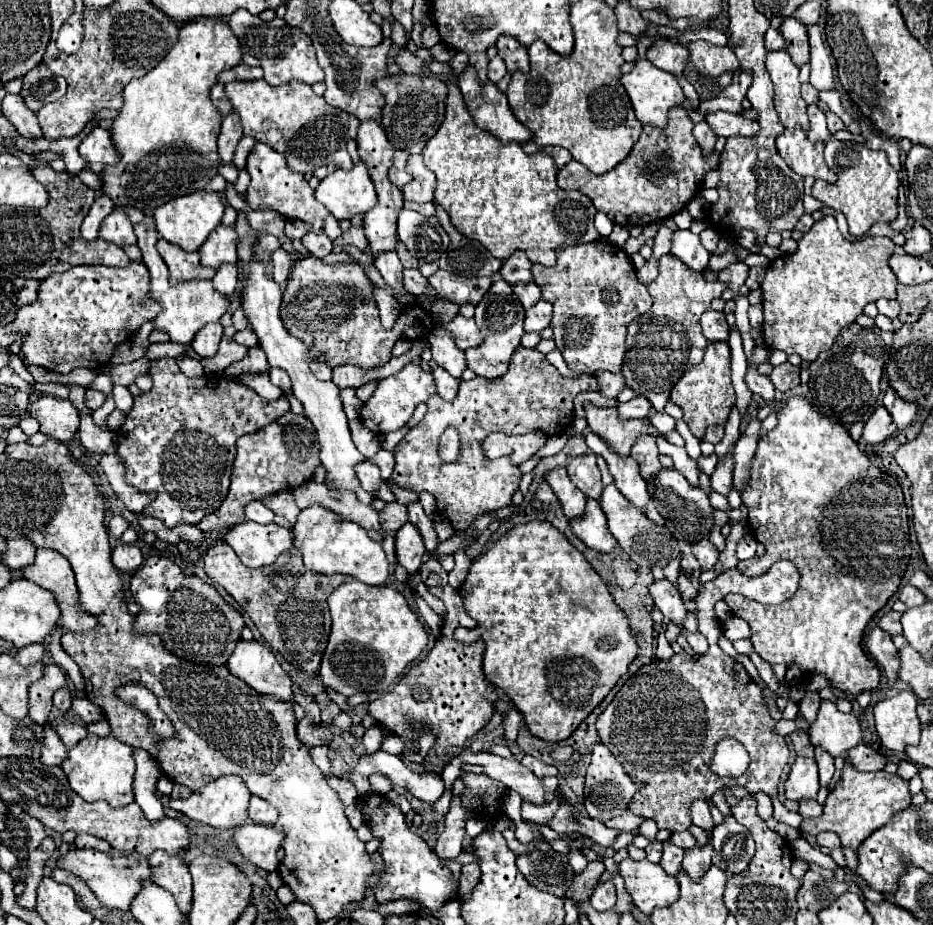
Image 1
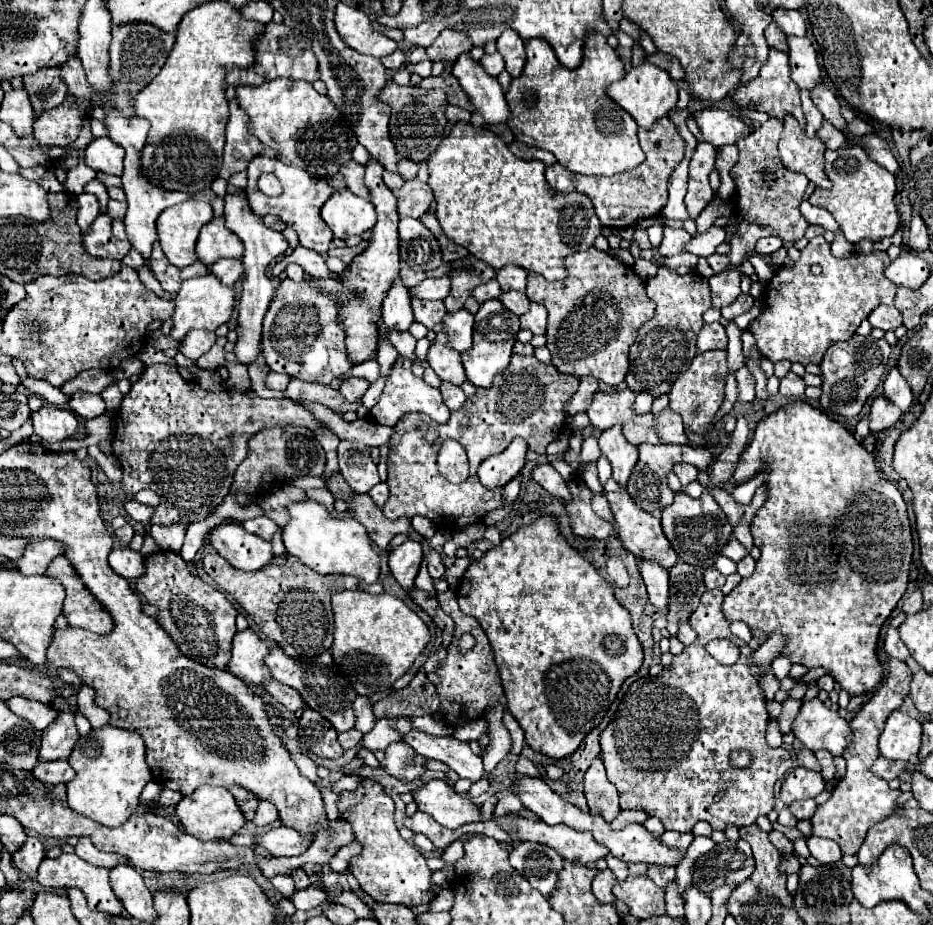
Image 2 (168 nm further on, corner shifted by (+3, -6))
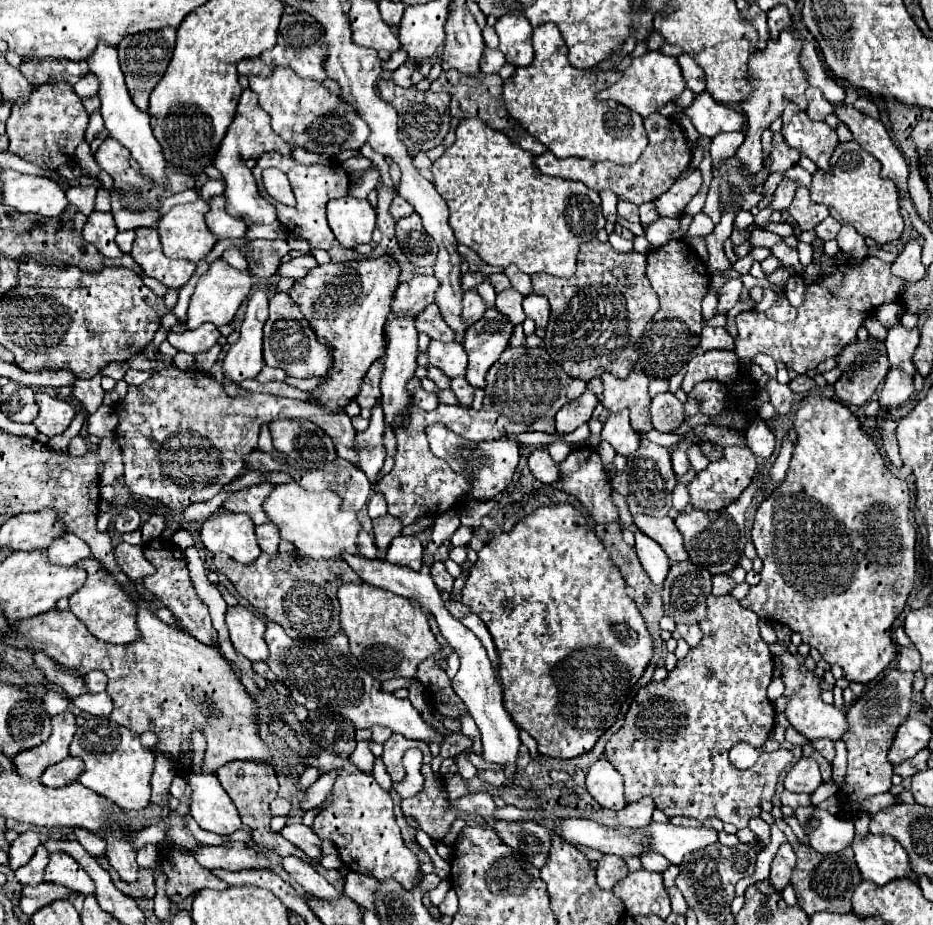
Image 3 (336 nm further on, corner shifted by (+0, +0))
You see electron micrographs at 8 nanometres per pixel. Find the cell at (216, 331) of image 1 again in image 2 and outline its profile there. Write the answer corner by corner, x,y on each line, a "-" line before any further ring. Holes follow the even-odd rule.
192,329
188,333
188,337
184,337
184,341
180,343
178,351
188,357
190,361
196,361
198,357
202,357
204,353
208,353
208,349
216,343
216,335
212,331
202,331
202,329

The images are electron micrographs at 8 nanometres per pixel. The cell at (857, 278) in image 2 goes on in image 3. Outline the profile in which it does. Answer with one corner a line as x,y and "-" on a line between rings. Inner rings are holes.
867,255
859,265
837,265
833,273
819,277
807,287
805,299
797,307
797,319
789,323
775,323
765,313
739,313
735,319
739,329
739,339
735,341
737,355
751,359
757,353
767,353
799,375
815,369
825,359
837,357
847,343
857,339
857,329
877,307
899,299
905,281
895,277
889,267
891,263
873,255

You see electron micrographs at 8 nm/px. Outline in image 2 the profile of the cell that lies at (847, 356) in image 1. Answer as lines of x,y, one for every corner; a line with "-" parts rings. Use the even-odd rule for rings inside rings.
854,335
848,341
838,341
832,345
822,361
822,397
820,397
820,407
826,411
830,417
846,417
852,419
862,413
866,401
872,397
876,387
882,381
884,369
890,359
890,345
884,339
874,339
874,337
860,337

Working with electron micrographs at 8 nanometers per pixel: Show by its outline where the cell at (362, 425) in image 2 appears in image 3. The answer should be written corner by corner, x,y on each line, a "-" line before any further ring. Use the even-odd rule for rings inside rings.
385,423
385,435
383,435
383,445
387,456
394,457
396,453
397,443
395,443
395,435
389,427
389,423

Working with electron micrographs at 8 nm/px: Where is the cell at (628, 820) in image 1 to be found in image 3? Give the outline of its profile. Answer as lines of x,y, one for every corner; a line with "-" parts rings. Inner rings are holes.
641,799
635,803
627,803
621,811
617,811
617,819
619,823
623,823
625,827
641,827
643,823
651,821
651,815
655,811
655,803
653,799

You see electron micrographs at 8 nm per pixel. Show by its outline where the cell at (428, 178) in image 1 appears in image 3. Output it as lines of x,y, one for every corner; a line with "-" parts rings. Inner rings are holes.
395,195
393,203
391,203
391,215
395,219
401,219
401,217
407,217
413,213
413,205
407,203
407,199
403,199
401,195

